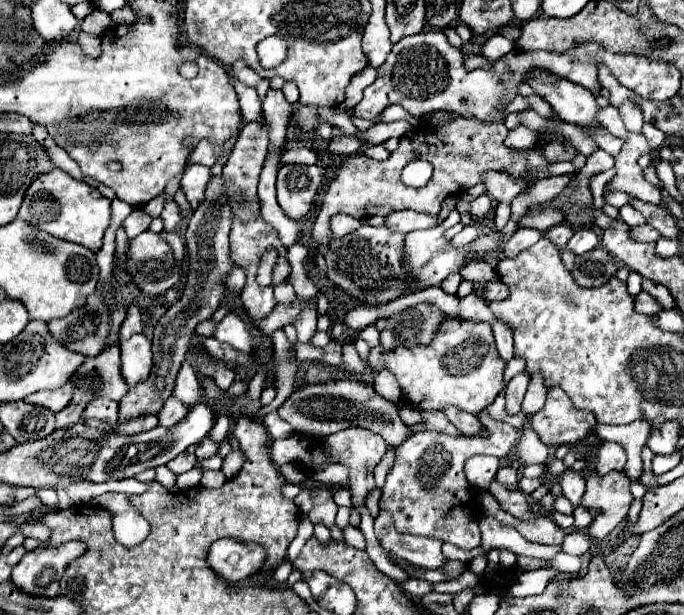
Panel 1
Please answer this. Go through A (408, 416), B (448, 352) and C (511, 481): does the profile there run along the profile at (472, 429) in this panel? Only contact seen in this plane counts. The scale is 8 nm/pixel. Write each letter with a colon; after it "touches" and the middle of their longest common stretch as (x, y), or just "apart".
A: apart
B: touches (461, 410)
C: apart

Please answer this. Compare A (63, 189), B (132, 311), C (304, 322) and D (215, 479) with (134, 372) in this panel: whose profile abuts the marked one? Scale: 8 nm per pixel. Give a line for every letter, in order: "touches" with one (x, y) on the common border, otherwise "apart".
A: apart
B: touches (132, 335)
C: apart
D: apart

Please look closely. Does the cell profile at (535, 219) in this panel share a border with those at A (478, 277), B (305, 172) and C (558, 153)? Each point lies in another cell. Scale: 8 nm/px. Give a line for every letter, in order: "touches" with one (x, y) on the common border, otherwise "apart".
A: apart
B: apart
C: apart

